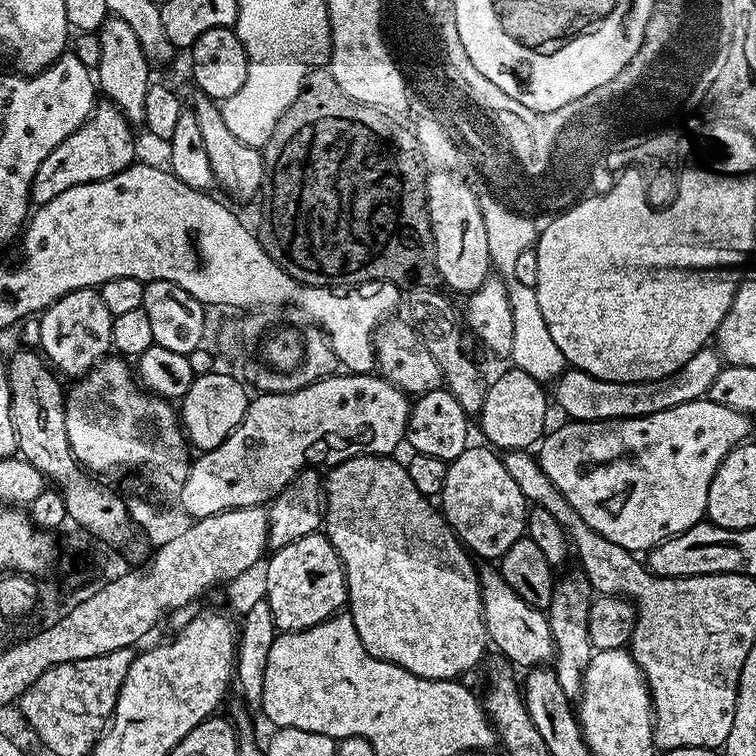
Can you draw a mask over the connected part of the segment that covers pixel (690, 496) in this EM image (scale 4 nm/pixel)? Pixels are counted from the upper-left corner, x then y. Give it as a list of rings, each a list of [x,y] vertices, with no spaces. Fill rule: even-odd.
[[[707,398],[646,418],[564,422],[561,428],[553,427],[541,439],[538,459],[546,478],[550,478],[566,502],[582,514],[582,522],[586,522],[590,530],[630,553],[644,554],[705,519],[710,482],[726,454],[749,439],[748,423],[745,413],[730,410],[730,406],[718,406],[718,402]]]

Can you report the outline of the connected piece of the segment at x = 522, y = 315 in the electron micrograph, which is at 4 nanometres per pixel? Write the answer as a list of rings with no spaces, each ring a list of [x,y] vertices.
[[[485,190],[484,193],[481,191],[476,201],[482,212],[482,223],[486,226],[486,246],[491,267],[503,277],[510,298],[510,315],[514,321],[511,367],[526,370],[530,378],[534,378],[539,384],[547,385],[553,378],[563,374],[569,367],[569,362],[562,354],[562,350],[558,350],[558,342],[554,342],[550,326],[546,326],[546,318],[542,314],[542,305],[538,302],[535,288],[522,286],[522,282],[514,278],[514,266],[518,257],[522,255],[522,250],[533,247],[538,239],[538,224],[536,228],[535,222],[532,221],[535,219],[513,212],[491,191]]]

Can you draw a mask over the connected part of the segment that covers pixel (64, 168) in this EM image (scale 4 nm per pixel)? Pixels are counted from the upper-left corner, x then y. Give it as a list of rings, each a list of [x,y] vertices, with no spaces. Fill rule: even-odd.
[[[111,102],[97,103],[92,113],[88,115],[88,121],[70,138],[58,142],[50,154],[38,166],[38,174],[32,183],[30,197],[33,205],[39,206],[50,202],[50,198],[58,198],[62,190],[70,190],[70,186],[82,186],[86,182],[98,182],[126,170],[137,159],[136,136],[133,125],[119,108]]]

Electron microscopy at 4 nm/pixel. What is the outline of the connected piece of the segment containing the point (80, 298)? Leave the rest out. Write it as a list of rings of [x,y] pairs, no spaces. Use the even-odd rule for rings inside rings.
[[[79,288],[55,300],[38,316],[41,320],[39,351],[57,373],[79,378],[109,355],[112,348],[112,318],[96,288]]]

